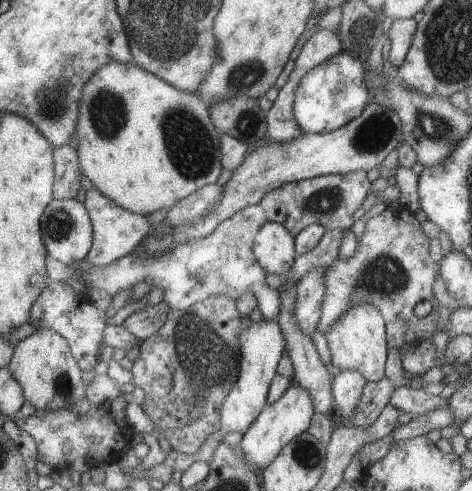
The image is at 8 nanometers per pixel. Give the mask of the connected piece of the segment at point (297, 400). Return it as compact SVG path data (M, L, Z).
M292 382L276 402L267 404L261 414L258 414L256 421L243 434L239 446L242 448L241 452L244 452L246 464L250 464L250 468L254 468L257 473L270 466L290 440L309 430L311 419L315 414L311 393Z

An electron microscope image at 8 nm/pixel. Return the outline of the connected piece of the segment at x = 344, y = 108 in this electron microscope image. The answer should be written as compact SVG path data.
M346 53L336 54L312 68L295 89L294 119L303 133L328 133L343 128L366 108L368 86L360 60Z

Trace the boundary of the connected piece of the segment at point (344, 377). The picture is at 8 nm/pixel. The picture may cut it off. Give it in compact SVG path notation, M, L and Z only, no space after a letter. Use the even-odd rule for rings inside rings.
M342 369L333 378L334 406L342 425L351 417L366 384L366 378L360 372L351 371L350 369Z

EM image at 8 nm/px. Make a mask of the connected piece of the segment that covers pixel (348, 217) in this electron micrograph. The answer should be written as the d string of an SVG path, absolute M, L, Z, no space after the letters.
M365 171L318 176L280 186L267 193L259 206L264 210L268 221L282 224L294 238L304 228L315 223L326 231L350 229L354 224L354 213L363 206L372 190L371 183Z

